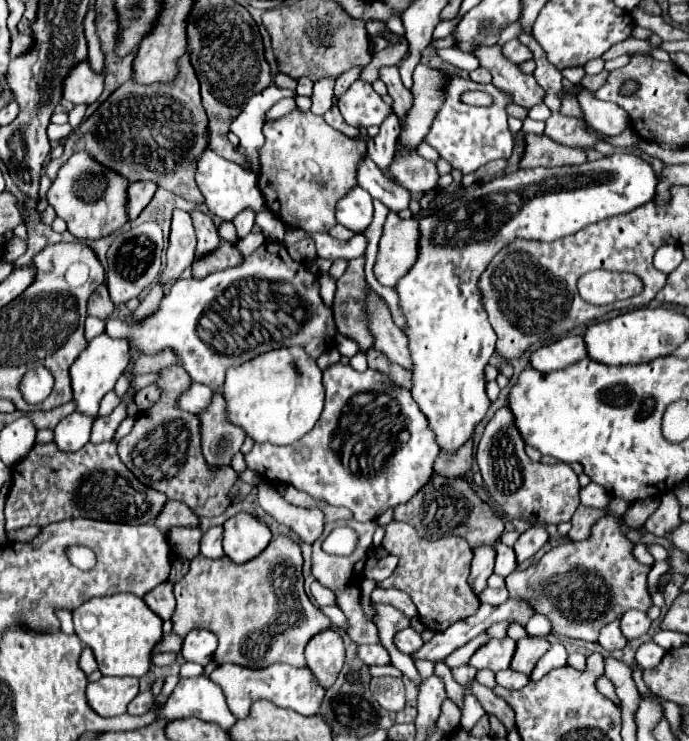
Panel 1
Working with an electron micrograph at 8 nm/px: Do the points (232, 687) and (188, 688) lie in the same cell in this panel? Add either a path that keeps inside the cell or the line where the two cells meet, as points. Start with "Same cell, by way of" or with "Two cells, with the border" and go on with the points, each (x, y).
Two cells, with the border (209, 676), (211, 681), (214, 681), (221, 687), (231, 713), (238, 720)

